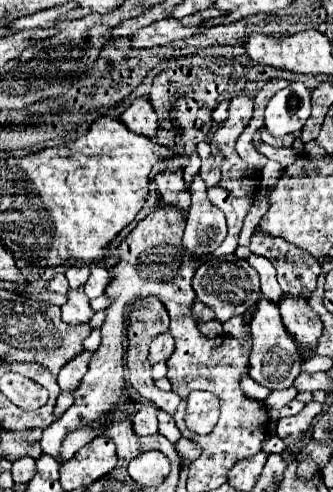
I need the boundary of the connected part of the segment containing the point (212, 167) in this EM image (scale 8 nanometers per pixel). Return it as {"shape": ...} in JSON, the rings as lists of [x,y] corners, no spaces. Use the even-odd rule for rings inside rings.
{"shape":[[[206,142],[198,144],[198,154],[202,158],[202,168],[200,168],[200,178],[206,182],[206,186],[216,186],[220,180],[220,168],[216,166],[216,160],[210,152],[210,146]]]}

